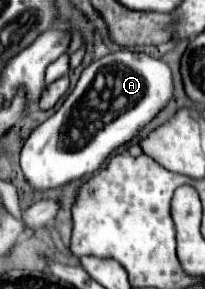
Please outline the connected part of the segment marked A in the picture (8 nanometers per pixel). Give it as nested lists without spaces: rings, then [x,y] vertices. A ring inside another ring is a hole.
[[[119,50],[91,62],[61,108],[39,124],[21,150],[21,170],[33,190],[53,190],[101,168],[119,148],[131,142],[173,98],[171,68],[153,56]]]

